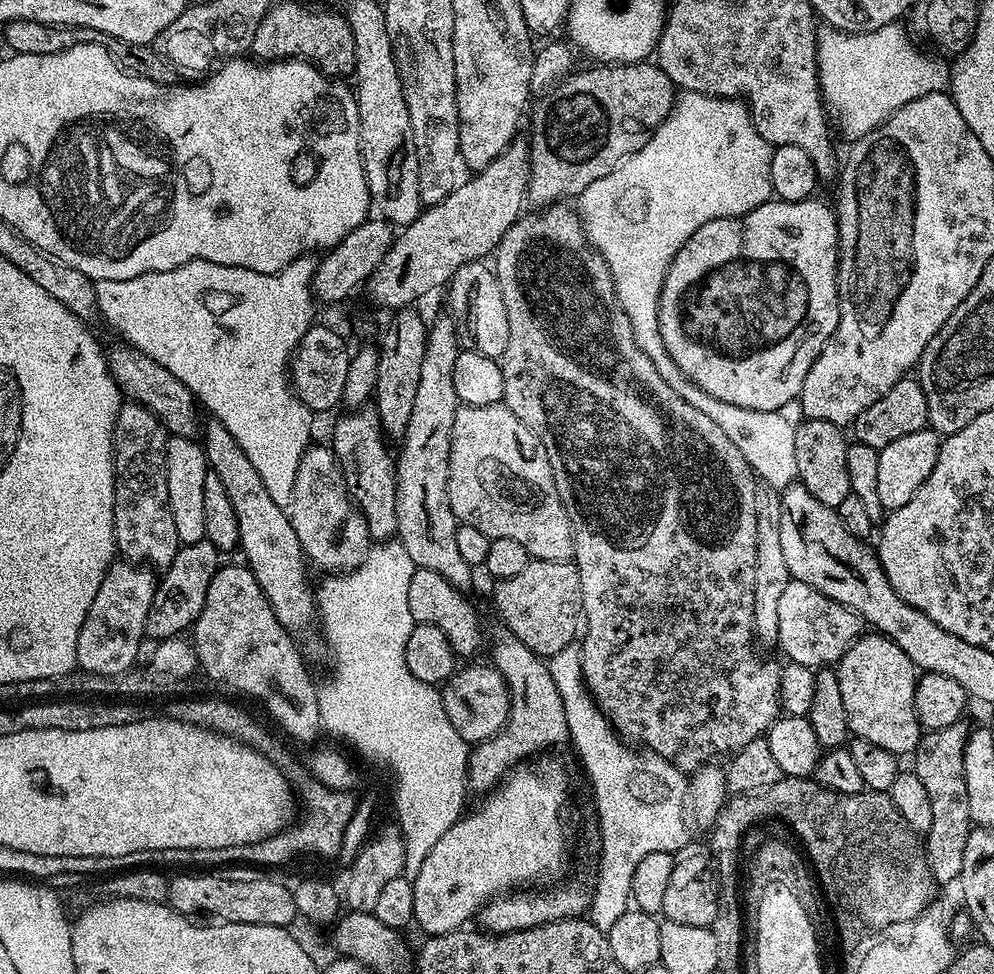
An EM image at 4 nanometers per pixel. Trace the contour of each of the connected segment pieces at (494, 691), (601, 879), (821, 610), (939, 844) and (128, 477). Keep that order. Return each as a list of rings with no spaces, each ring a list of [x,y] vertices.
[[[495,667],[472,668],[469,672],[457,671],[443,685],[442,691],[446,718],[450,718],[450,726],[458,730],[460,737],[469,746],[483,744],[491,736],[497,736],[512,714],[512,693],[508,690],[503,674]]]
[[[575,643],[570,646],[566,646],[559,652],[558,654],[554,654],[547,661],[547,665],[549,670],[552,672],[552,677],[554,678],[554,686],[558,686],[558,694],[562,700],[562,710],[566,712],[566,726],[568,727],[568,740],[570,741],[571,747],[574,749],[576,747],[576,752],[580,755],[579,763],[582,765],[582,770],[588,774],[586,776],[587,783],[593,784],[596,788],[595,793],[598,794],[598,799],[600,801],[600,811],[598,812],[600,815],[600,821],[603,822],[604,828],[602,831],[604,832],[604,841],[605,849],[604,849],[604,861],[602,862],[602,866],[600,867],[600,872],[596,875],[596,889],[594,890],[594,894],[592,895],[592,900],[590,903],[590,919],[592,921],[593,926],[598,930],[602,930],[604,933],[607,933],[610,930],[610,926],[614,926],[614,922],[618,922],[618,918],[622,918],[622,914],[626,911],[629,911],[630,901],[632,899],[632,875],[634,874],[634,870],[638,866],[638,862],[642,862],[642,858],[646,858],[646,854],[650,854],[651,852],[670,852],[675,854],[679,848],[682,846],[686,846],[690,842],[690,836],[688,836],[688,820],[690,824],[690,812],[684,809],[684,800],[686,804],[686,792],[679,788],[678,785],[683,782],[685,783],[686,776],[685,773],[681,772],[679,768],[673,767],[671,761],[663,760],[660,756],[655,754],[643,754],[644,756],[638,756],[636,754],[630,754],[626,749],[623,748],[625,745],[623,741],[613,732],[611,725],[608,720],[605,719],[603,712],[600,711],[599,708],[595,707],[595,701],[591,696],[588,695],[584,685],[583,679],[584,675],[582,674],[582,668],[580,666],[580,649],[577,647]]]
[[[791,579],[779,599],[774,635],[780,639],[780,648],[789,656],[791,663],[813,670],[824,670],[839,665],[865,628],[864,617],[855,609],[831,600],[806,582]]]
[[[959,723],[925,731],[914,753],[914,771],[926,789],[926,798],[930,800],[930,830],[922,843],[928,869],[937,885],[959,881],[962,854],[966,854],[966,838],[974,827],[964,777],[964,727],[963,723]]]
[[[124,402],[119,405],[112,431],[116,470],[114,534],[117,553],[132,566],[166,570],[174,562],[176,551],[182,547],[178,530],[174,530],[174,514],[170,514],[170,498],[166,490],[166,446],[169,435],[160,419],[140,404]]]

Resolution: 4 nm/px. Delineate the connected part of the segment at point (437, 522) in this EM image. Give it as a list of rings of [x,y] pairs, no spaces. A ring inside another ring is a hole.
[[[440,320],[432,326],[428,334],[428,345],[422,358],[422,370],[418,378],[418,391],[414,394],[414,411],[410,414],[408,430],[403,437],[404,452],[398,456],[397,485],[396,485],[396,530],[399,547],[406,550],[413,565],[429,568],[447,577],[453,582],[461,582],[468,576],[470,565],[458,554],[456,530],[458,521],[450,510],[448,497],[448,467],[450,466],[450,446],[454,418],[458,407],[452,375],[454,374],[455,359],[461,349],[456,346],[456,334],[446,321]]]

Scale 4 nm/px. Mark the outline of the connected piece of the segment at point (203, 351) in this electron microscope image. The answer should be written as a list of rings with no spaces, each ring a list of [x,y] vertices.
[[[305,254],[298,257],[294,262],[290,262],[280,272],[262,274],[261,272],[246,270],[245,268],[222,266],[209,260],[191,260],[189,264],[183,264],[174,270],[166,270],[165,272],[147,272],[141,276],[126,278],[125,280],[95,281],[99,315],[101,317],[105,316],[110,323],[116,324],[117,330],[128,339],[125,341],[131,347],[142,350],[154,362],[158,362],[166,370],[170,370],[170,374],[174,374],[180,379],[192,391],[193,397],[201,405],[204,403],[212,411],[211,415],[215,419],[220,420],[227,430],[230,431],[230,434],[234,435],[235,441],[242,446],[243,452],[254,468],[258,470],[263,480],[263,485],[266,486],[267,493],[270,494],[270,498],[273,498],[276,505],[283,508],[291,505],[298,466],[301,464],[301,458],[304,457],[305,451],[312,442],[310,434],[314,416],[309,408],[301,402],[300,397],[294,393],[290,381],[290,365],[293,363],[294,353],[300,345],[300,340],[303,339],[308,329],[313,327],[314,324],[314,320],[312,320],[313,277],[316,275],[317,265],[317,257],[314,258],[312,254]]]

